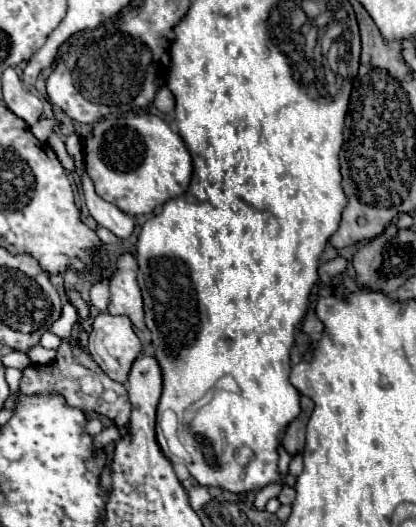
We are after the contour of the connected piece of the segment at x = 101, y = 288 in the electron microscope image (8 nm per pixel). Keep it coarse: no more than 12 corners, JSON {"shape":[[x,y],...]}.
{"shape":[[107,281],[93,283],[91,305],[103,313],[109,303]]}

